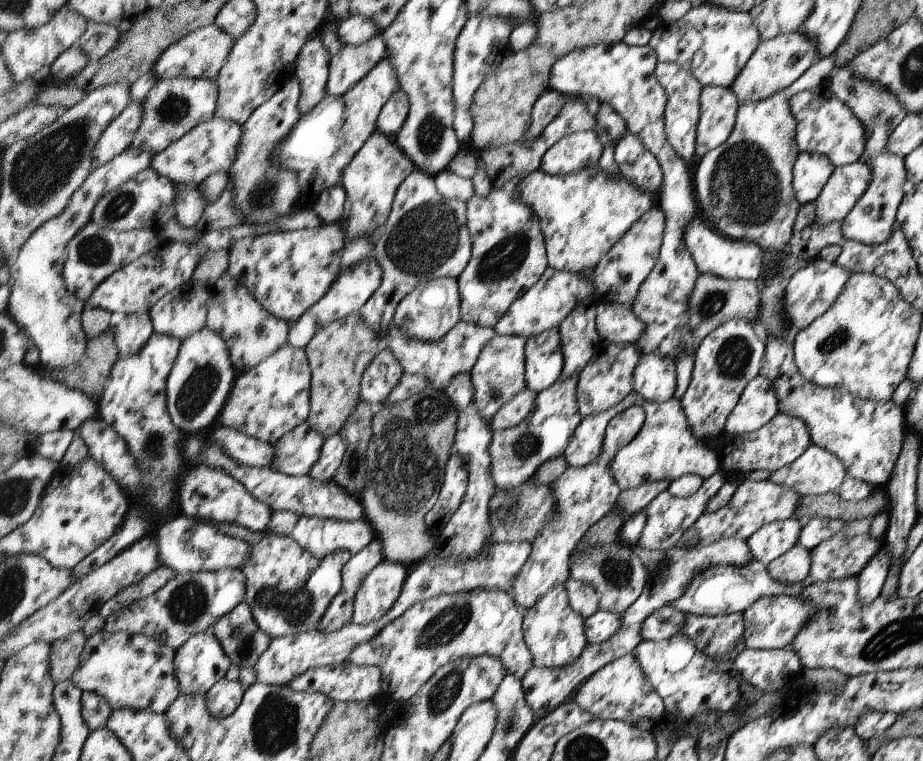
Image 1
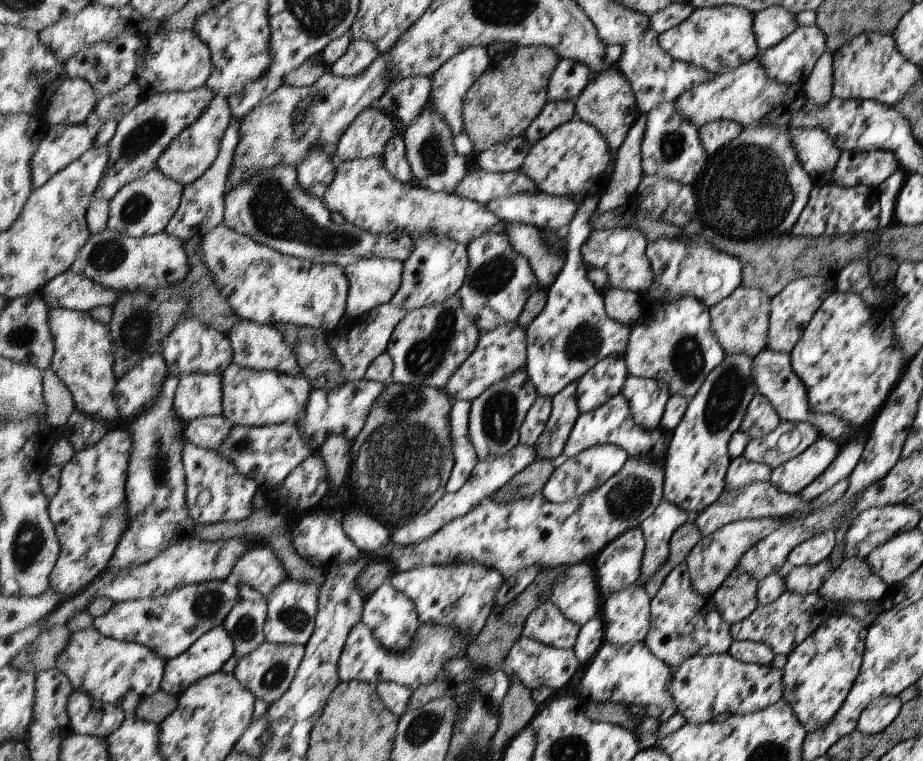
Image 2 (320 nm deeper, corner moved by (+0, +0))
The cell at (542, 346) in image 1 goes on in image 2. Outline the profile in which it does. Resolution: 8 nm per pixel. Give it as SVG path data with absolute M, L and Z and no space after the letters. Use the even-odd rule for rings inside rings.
M594 191L585 198L585 202L577 208L577 213L570 221L564 238L568 256L564 261L555 281L548 286L547 301L542 312L534 318L532 324L527 326L528 352L525 370L529 373L529 379L533 381L537 394L553 398L564 391L569 384L576 383L581 376L586 375L591 369L597 366L599 361L606 357L624 357L630 344L631 326L623 325L621 322L613 321L605 311L604 294L598 292L596 286L589 281L585 264L581 255L581 246L585 243L591 229L588 226L588 219L591 212L596 210L596 204L600 197L600 191Z

